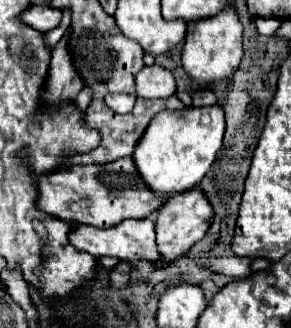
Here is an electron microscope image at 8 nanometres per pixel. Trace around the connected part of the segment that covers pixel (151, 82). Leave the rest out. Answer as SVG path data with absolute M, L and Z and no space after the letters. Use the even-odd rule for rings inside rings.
M151 65L151 67L143 67L137 77L137 95L145 97L145 99L167 99L171 95L175 95L177 85L175 85L175 77L169 69L161 67L161 65Z

